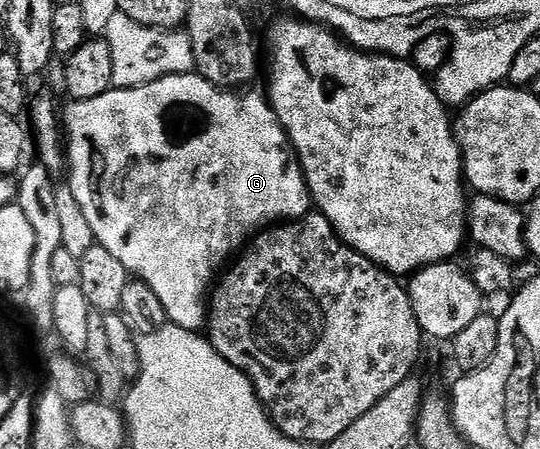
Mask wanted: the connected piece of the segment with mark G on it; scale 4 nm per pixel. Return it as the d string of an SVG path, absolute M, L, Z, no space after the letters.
M197 73L166 75L139 87L111 89L100 97L71 102L71 107L67 111L65 108L64 111L64 131L68 136L68 185L76 201L80 201L80 209L84 209L88 225L92 225L97 246L108 249L112 257L117 257L120 265L124 265L124 269L129 271L135 280L141 280L150 286L166 310L167 320L180 329L201 332L207 326L208 296L220 272L231 262L232 256L241 252L255 235L267 225L281 225L287 221L303 219L312 211L310 191L306 187L306 178L302 166L298 164L294 146L290 143L286 130L280 125L269 98L263 92L261 95L254 90L239 94L242 96L237 99L233 90L212 85Z

